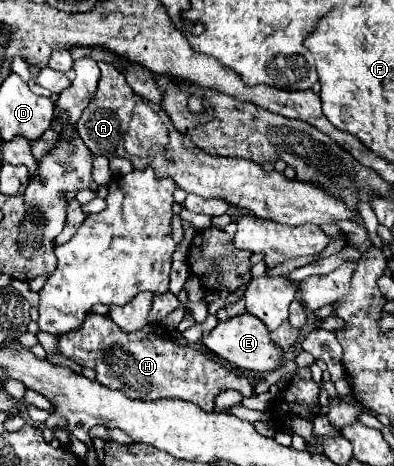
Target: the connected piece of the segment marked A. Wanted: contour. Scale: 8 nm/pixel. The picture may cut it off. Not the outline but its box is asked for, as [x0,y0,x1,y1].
[75,61,351,225]

